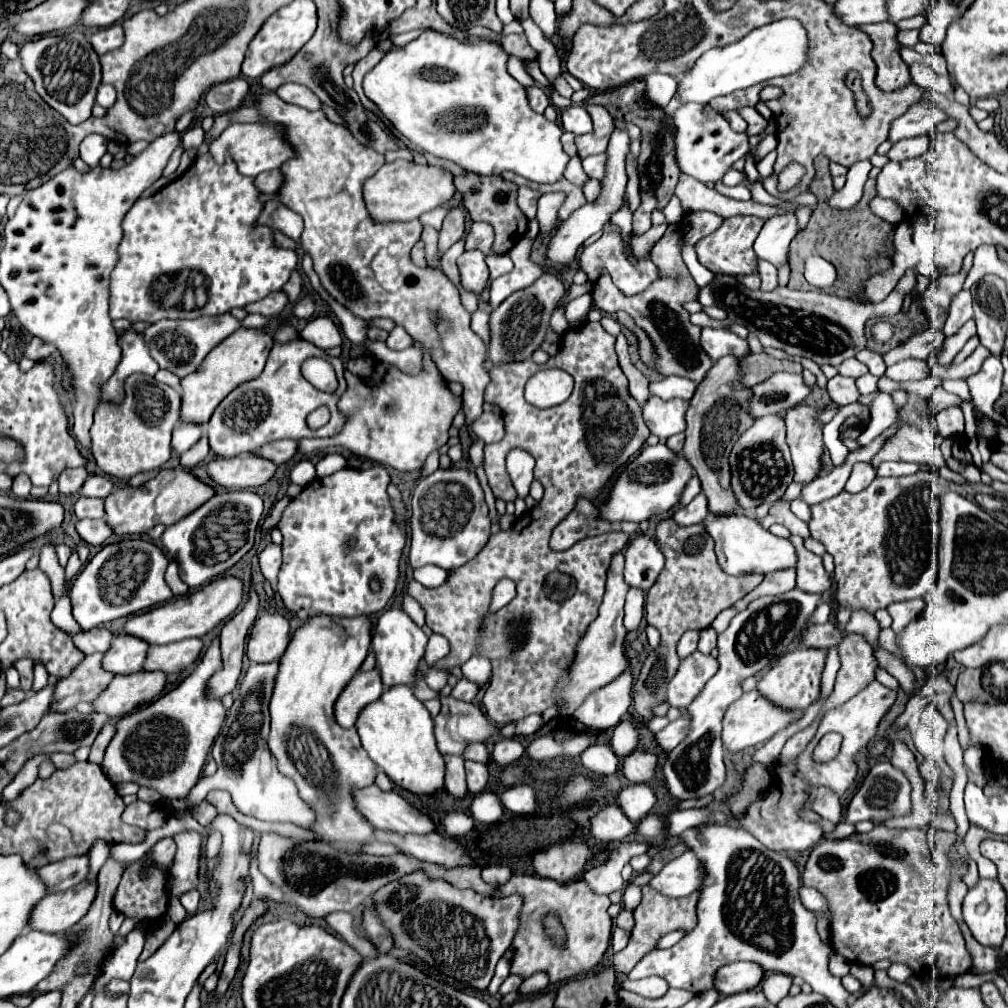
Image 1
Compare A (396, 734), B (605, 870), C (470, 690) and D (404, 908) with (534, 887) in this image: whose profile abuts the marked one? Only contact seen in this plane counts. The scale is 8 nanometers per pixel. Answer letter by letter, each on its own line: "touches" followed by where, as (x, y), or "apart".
A: apart
B: touches (592, 891)
C: apart
D: touches (517, 914)

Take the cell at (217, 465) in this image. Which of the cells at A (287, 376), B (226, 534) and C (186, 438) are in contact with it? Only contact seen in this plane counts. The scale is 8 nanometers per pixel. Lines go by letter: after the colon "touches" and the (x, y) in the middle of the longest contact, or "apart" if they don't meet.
A: touches (232, 457)
B: touches (242, 488)
C: apart

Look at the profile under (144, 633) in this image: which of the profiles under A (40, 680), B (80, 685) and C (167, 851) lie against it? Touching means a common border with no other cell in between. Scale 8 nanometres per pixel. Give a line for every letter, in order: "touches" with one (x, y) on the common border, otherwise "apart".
A: apart
B: apart
C: apart

